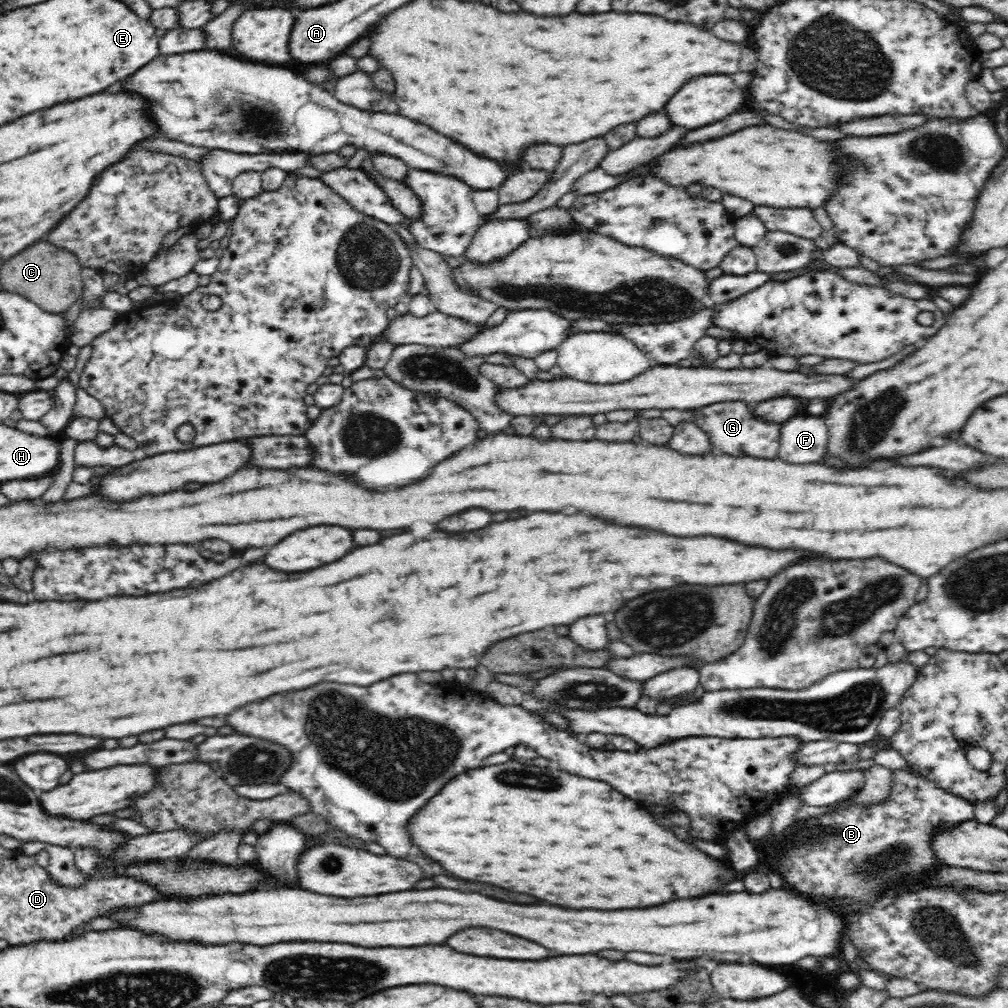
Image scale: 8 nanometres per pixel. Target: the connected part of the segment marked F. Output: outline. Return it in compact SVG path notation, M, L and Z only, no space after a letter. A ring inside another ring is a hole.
M796 414L780 425L778 456L790 464L812 464L826 456L828 427L825 419Z

